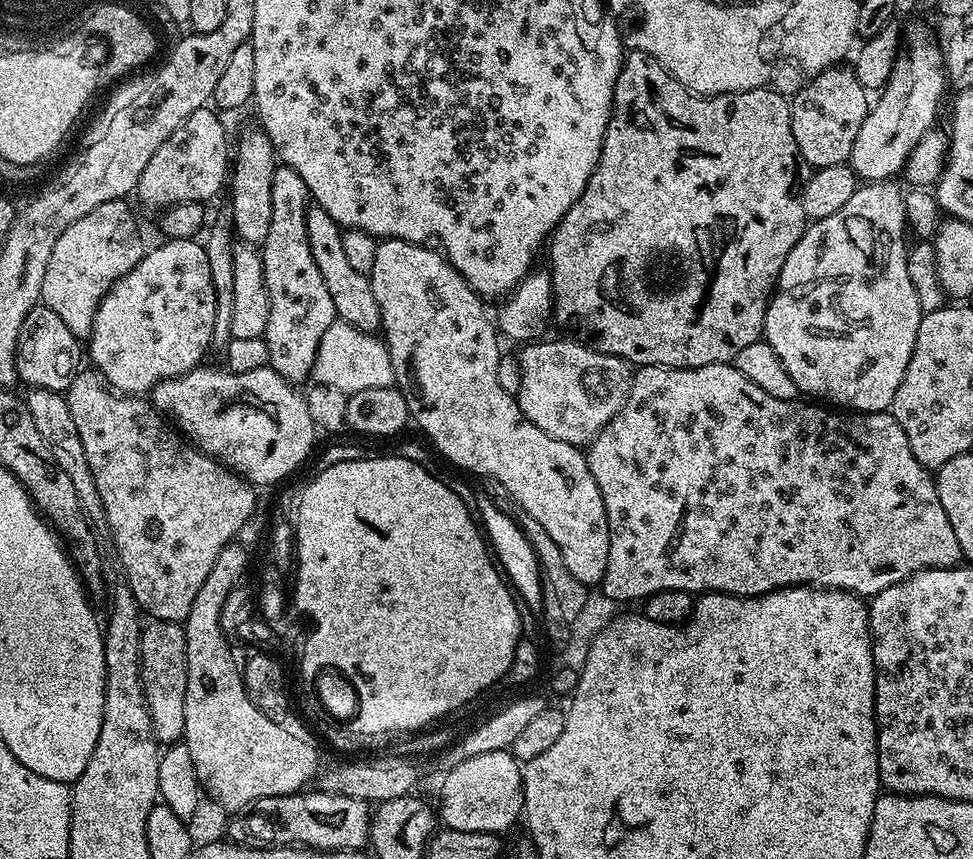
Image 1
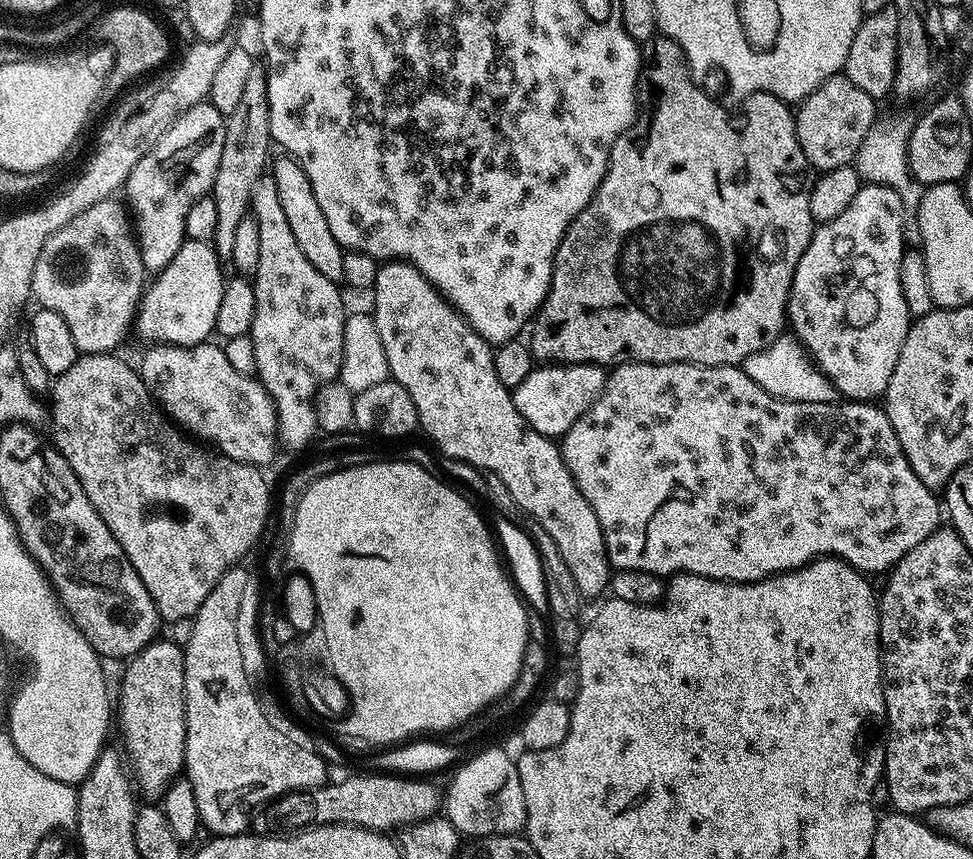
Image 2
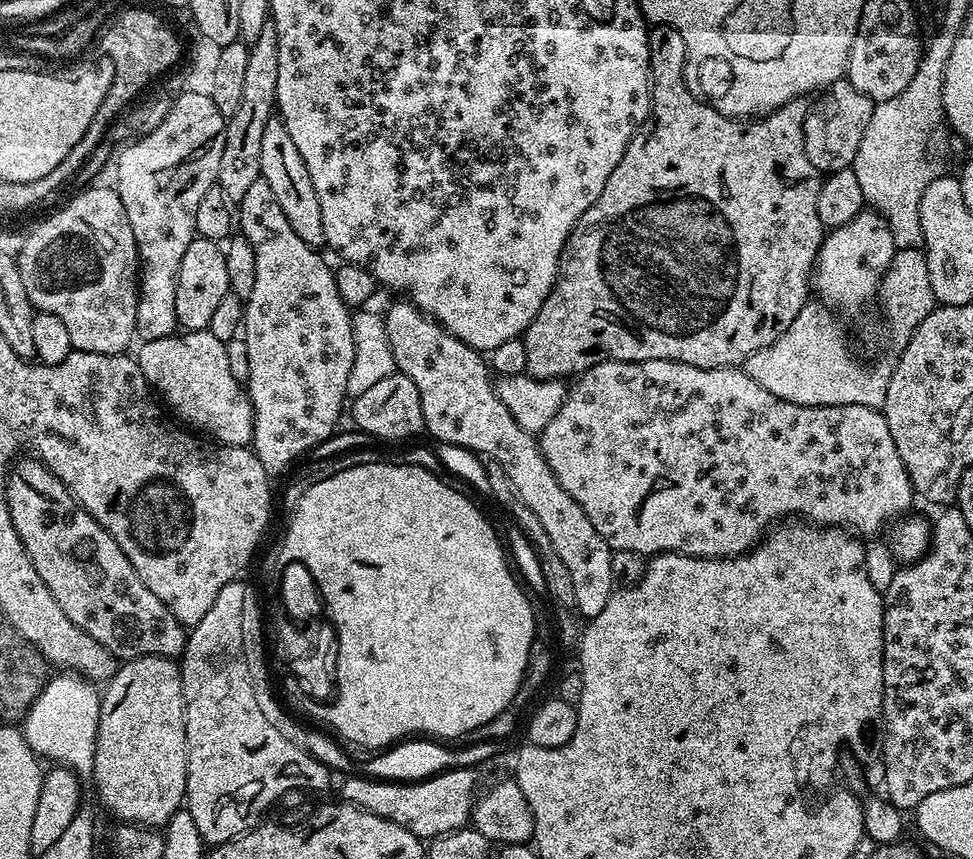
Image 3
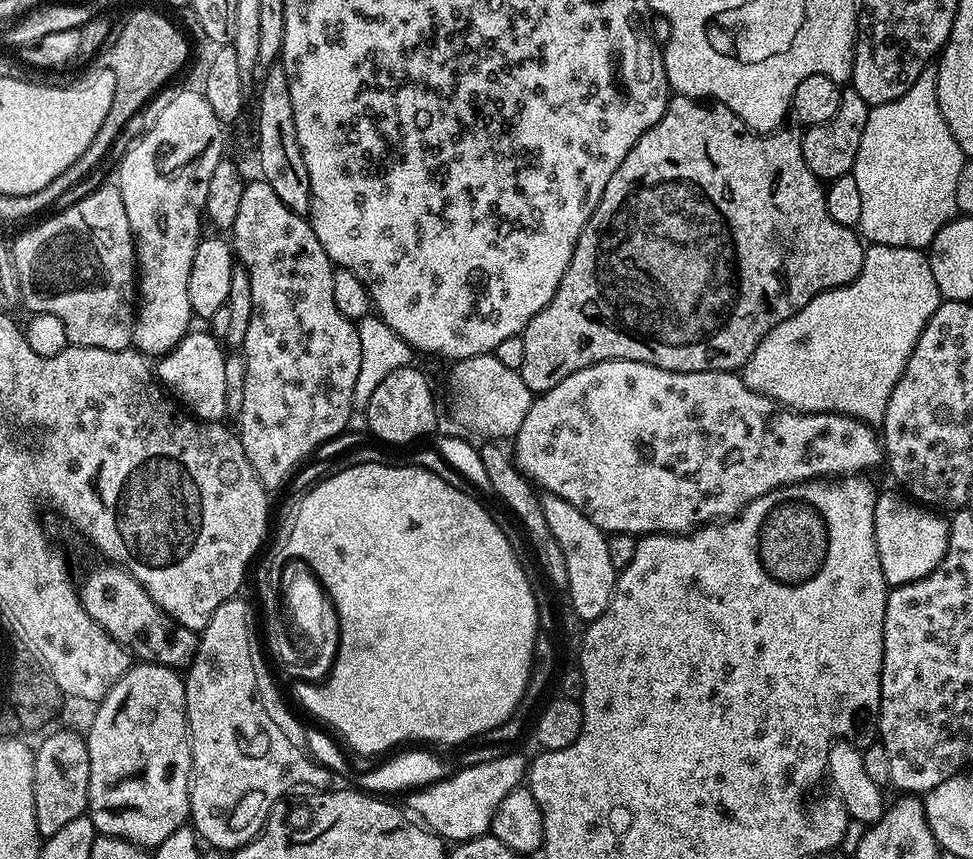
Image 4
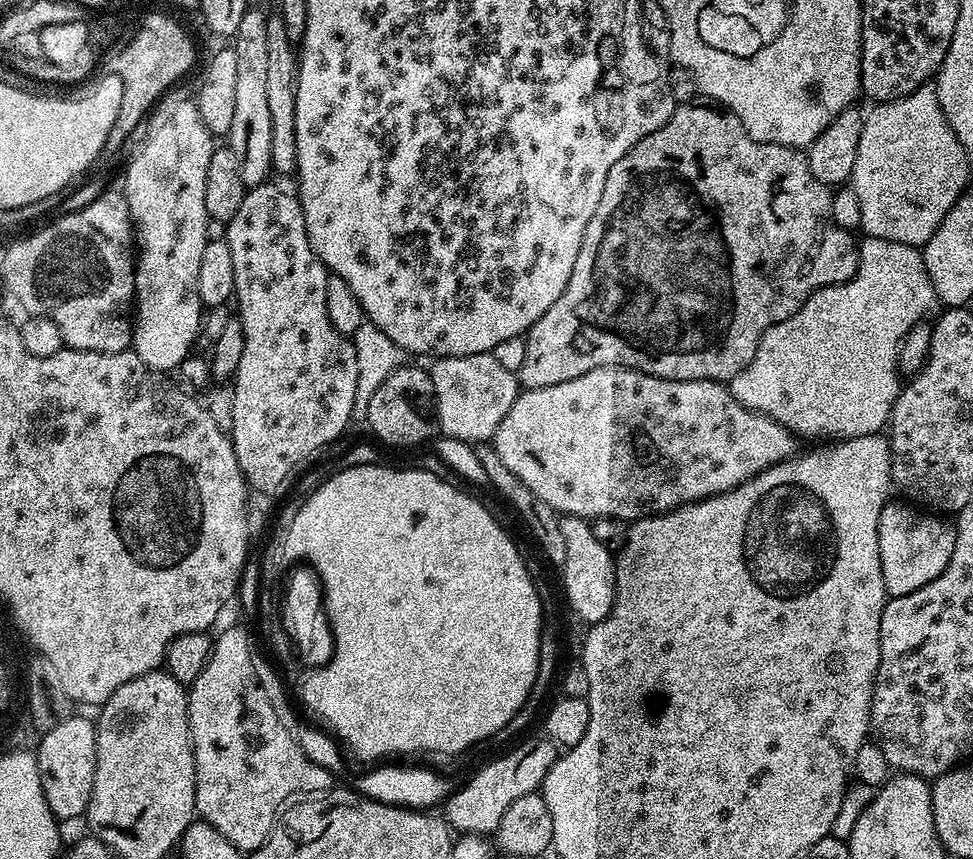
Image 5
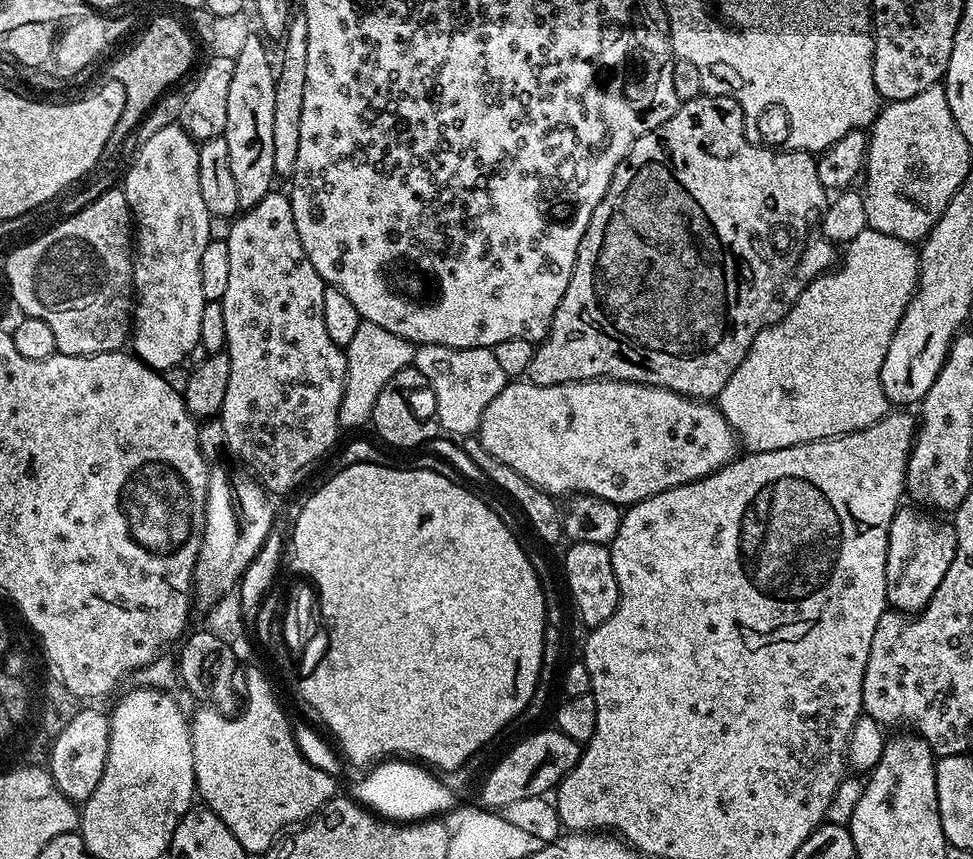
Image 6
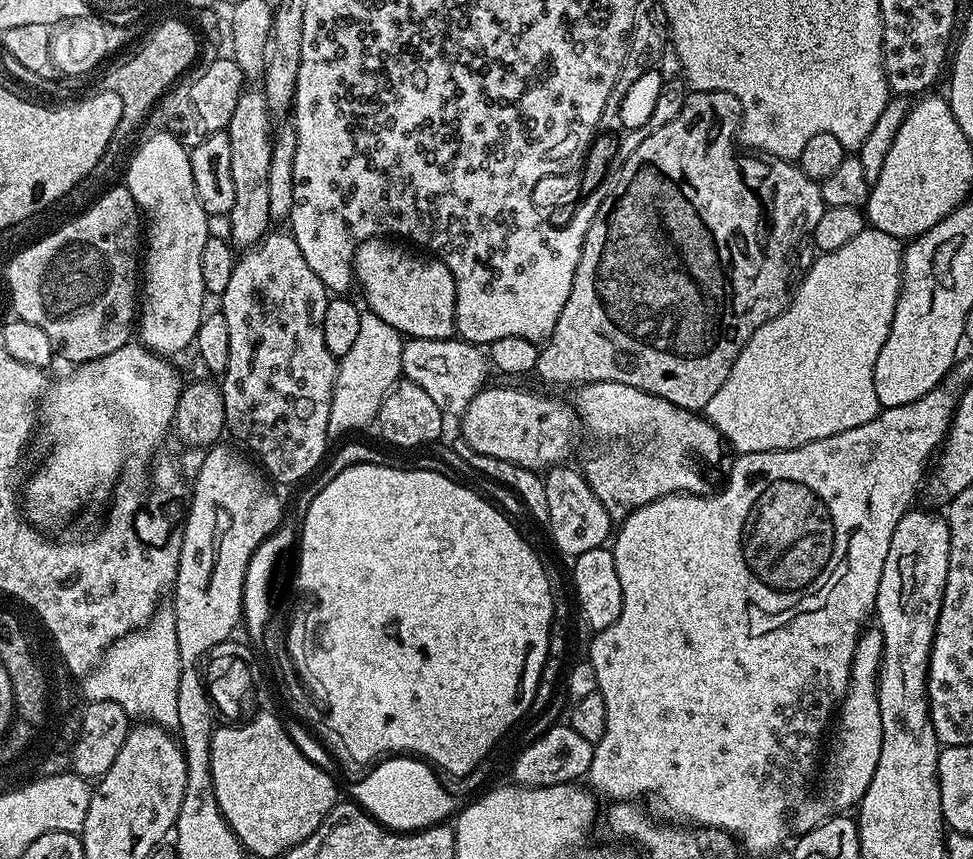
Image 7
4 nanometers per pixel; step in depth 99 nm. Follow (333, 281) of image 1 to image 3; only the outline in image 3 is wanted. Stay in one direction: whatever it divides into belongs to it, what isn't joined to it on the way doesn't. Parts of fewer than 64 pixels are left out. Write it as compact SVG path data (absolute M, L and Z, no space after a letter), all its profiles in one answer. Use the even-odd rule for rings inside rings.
M274 114L266 122L266 130L262 133L262 166L260 179L270 185L270 191L278 206L282 206L282 214L290 222L294 234L302 238L311 248L319 249L324 244L322 230L322 210L318 207L318 194L314 194L314 182L310 182L310 170L306 170L306 162L302 162L302 154L298 154L298 146L290 139L290 130L286 130L284 121Z

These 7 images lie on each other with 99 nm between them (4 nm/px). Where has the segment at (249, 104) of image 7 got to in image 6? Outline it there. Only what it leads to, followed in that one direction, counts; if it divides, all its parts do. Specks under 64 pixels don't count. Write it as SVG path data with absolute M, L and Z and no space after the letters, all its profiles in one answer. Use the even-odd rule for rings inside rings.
M250 34L242 42L242 51L234 60L234 74L230 77L229 99L226 101L226 151L230 153L230 174L238 193L241 209L253 208L268 192L273 191L272 180L277 179L274 168L273 119L277 69L268 57L269 45L259 35Z

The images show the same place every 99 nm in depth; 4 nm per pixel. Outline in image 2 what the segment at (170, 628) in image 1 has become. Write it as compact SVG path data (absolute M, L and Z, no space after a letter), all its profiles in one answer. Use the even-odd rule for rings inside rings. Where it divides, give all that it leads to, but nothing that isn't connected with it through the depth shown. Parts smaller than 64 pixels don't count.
M157 638L147 644L139 654L127 661L124 681L120 684L120 720L128 746L130 764L136 767L135 779L150 795L159 797L161 793L181 773L184 768L186 750L186 718L184 717L184 650L172 640Z

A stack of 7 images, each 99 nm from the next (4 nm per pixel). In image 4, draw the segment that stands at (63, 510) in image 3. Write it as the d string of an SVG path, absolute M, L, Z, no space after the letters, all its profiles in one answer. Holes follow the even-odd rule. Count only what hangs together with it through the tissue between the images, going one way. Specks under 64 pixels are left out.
M99 562L78 584L80 604L137 661L164 664L177 670L187 669L198 650L199 635L193 629L182 626L173 616L168 616L150 598L143 586L119 564Z

